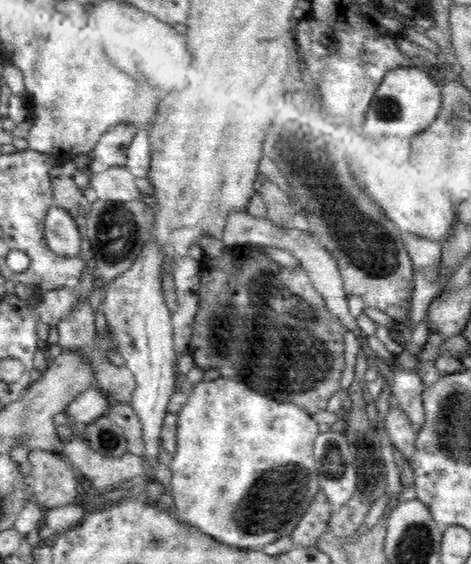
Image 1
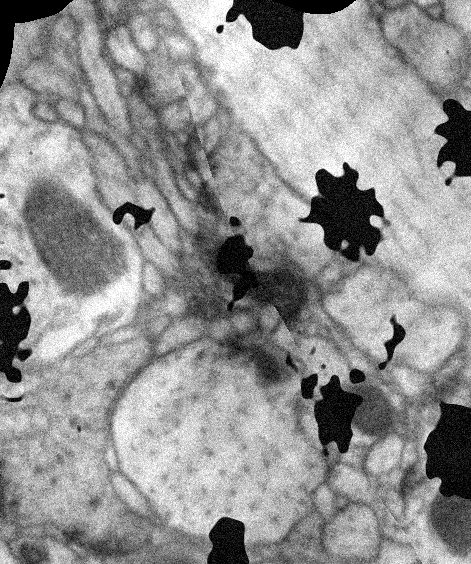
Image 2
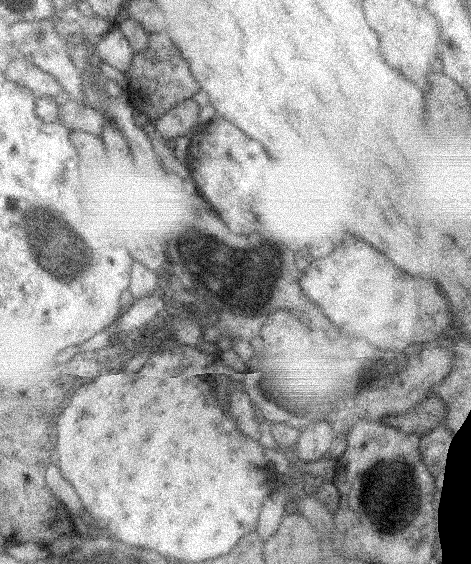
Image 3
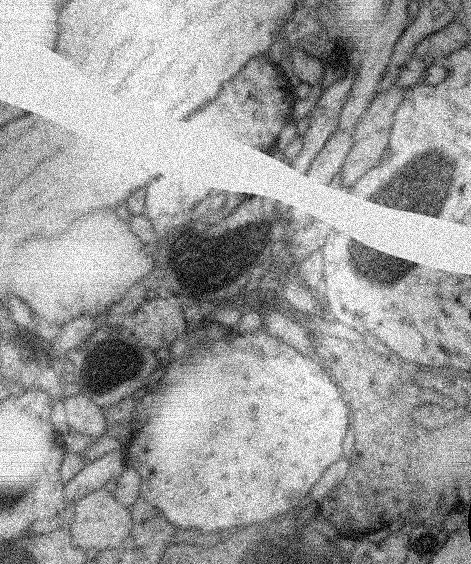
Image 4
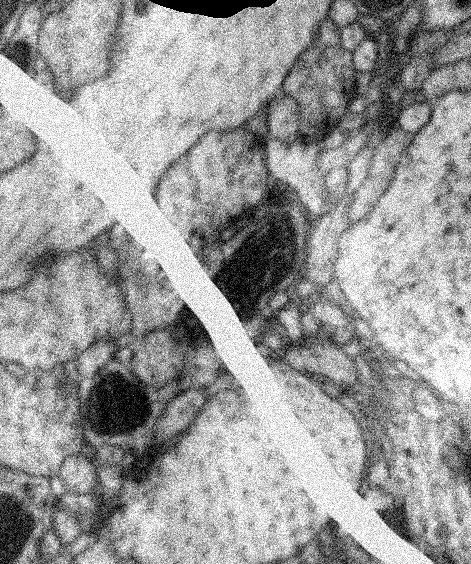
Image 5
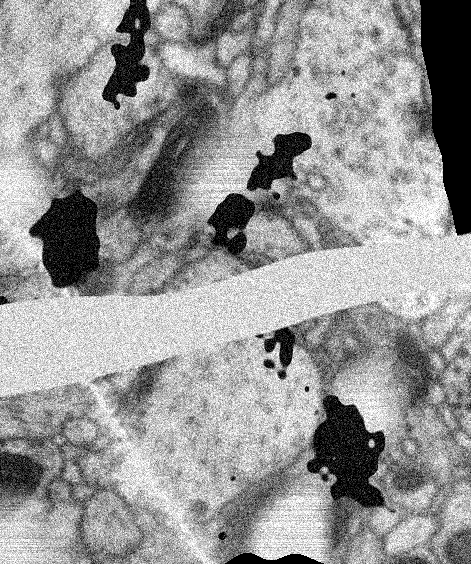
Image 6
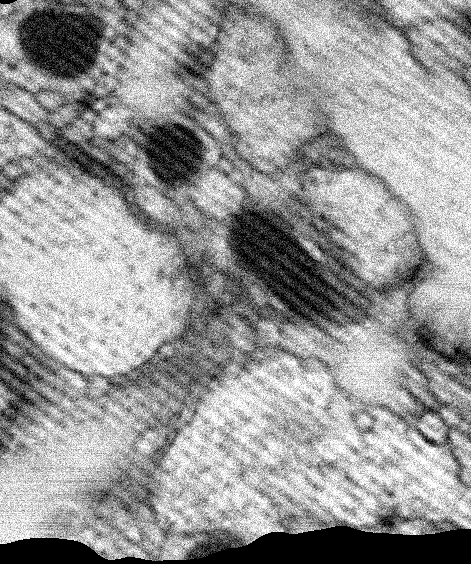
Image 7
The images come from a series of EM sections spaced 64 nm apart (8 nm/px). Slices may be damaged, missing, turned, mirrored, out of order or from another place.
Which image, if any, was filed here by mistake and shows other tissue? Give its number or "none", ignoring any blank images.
1

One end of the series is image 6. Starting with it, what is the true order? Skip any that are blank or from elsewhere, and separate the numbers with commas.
6, 5, 7, 3, 4, 2

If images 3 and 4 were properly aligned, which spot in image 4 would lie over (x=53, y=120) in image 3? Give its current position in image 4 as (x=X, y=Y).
(x=425, y=81)

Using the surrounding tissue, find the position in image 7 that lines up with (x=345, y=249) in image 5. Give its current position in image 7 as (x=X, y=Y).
(x=310, y=365)

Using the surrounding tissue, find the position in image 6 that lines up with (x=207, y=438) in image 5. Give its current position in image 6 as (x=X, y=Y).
(x=184, y=367)

